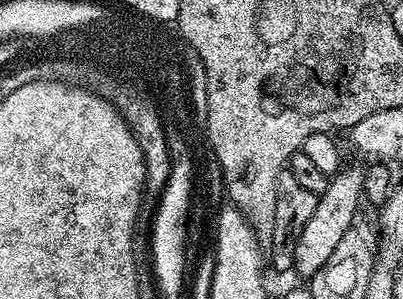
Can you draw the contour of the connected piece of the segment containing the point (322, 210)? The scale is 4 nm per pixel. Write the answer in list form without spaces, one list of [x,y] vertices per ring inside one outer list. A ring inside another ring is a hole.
[[[345,166],[337,175],[329,178],[326,193],[318,196],[314,217],[306,221],[302,228],[302,237],[298,237],[298,245],[294,245],[294,271],[300,274],[304,281],[311,279],[312,275],[326,265],[326,261],[333,255],[338,241],[350,230],[353,230],[356,219],[356,210],[362,206],[364,171],[359,167]]]

